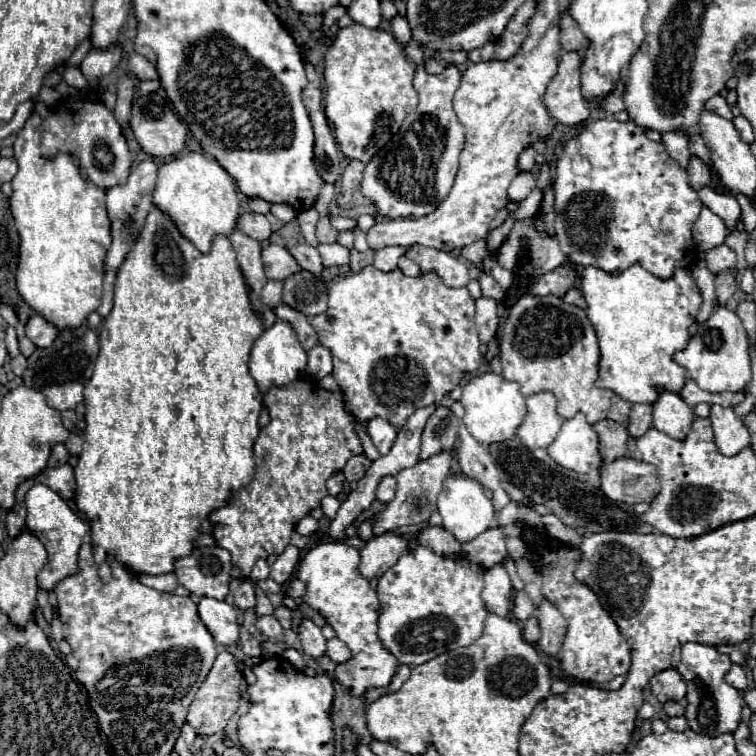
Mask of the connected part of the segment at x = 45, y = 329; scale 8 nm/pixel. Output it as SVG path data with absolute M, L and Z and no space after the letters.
M34 315L26 323L26 335L30 337L30 341L36 347L50 347L54 343L58 331L60 329L56 325L52 325L50 321L46 321L42 315Z

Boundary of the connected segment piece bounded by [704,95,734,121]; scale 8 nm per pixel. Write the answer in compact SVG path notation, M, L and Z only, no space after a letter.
M714 95L714 97L710 97L708 101L706 101L706 107L704 107L706 111L712 111L712 113L716 113L716 115L720 115L720 117L724 117L724 119L734 119L734 115L732 115L732 111L730 111L730 107L728 107L728 103L726 103L726 99L724 97L720 97L720 95Z

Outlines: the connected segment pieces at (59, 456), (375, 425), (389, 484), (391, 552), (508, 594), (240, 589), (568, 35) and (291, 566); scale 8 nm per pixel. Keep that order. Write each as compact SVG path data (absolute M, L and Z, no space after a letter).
M56 445L56 447L52 449L52 455L50 455L48 465L50 465L50 467L58 467L58 465L64 465L68 459L70 459L70 453L66 451L66 447L64 447L64 445Z
M374 417L372 421L368 421L366 427L368 427L372 443L376 445L380 455L386 455L390 451L392 443L394 443L396 435L398 435L398 429L390 421L386 421L382 417Z
M386 475L378 481L378 489L376 489L376 497L382 503L390 503L394 499L396 493L396 479L392 475Z
M384 533L380 537L372 537L360 549L358 571L366 579L380 577L382 573L386 573L386 569L390 569L398 561L402 553L406 553L406 539L398 537L396 533Z
M494 565L484 573L482 601L490 613L506 617L512 607L512 583L504 565Z
M248 577L248 579L242 579L234 591L234 605L238 609L252 609L256 605L256 595L254 595L254 581Z
M568 11L560 15L560 43L564 51L580 51L586 47L586 37Z
M288 545L284 549L284 553L278 555L276 563L270 567L270 579L274 579L280 585L286 583L288 579L294 577L298 561L300 561L300 549L294 547L294 545Z

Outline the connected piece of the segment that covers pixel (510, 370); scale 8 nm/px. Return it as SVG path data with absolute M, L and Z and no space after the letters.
M524 289L518 301L510 307L504 323L500 361L504 367L502 377L520 383L524 397L540 391L552 391L558 401L558 415L564 419L574 417L578 411L586 415L590 425L606 419L614 393L594 385L598 377L600 349L596 331L584 309L568 305L556 295L536 297Z

